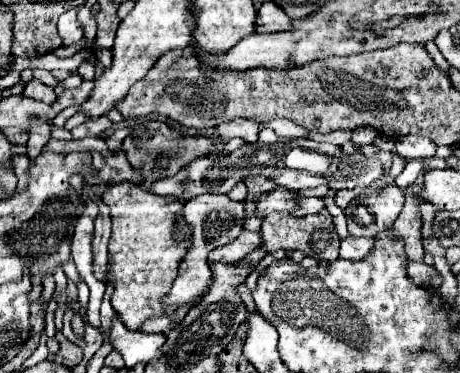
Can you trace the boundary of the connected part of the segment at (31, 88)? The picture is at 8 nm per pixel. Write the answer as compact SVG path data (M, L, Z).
M36 78L30 80L22 92L26 98L34 98L34 100L40 100L44 104L54 104L56 102L56 94L54 94L54 88L38 82Z

